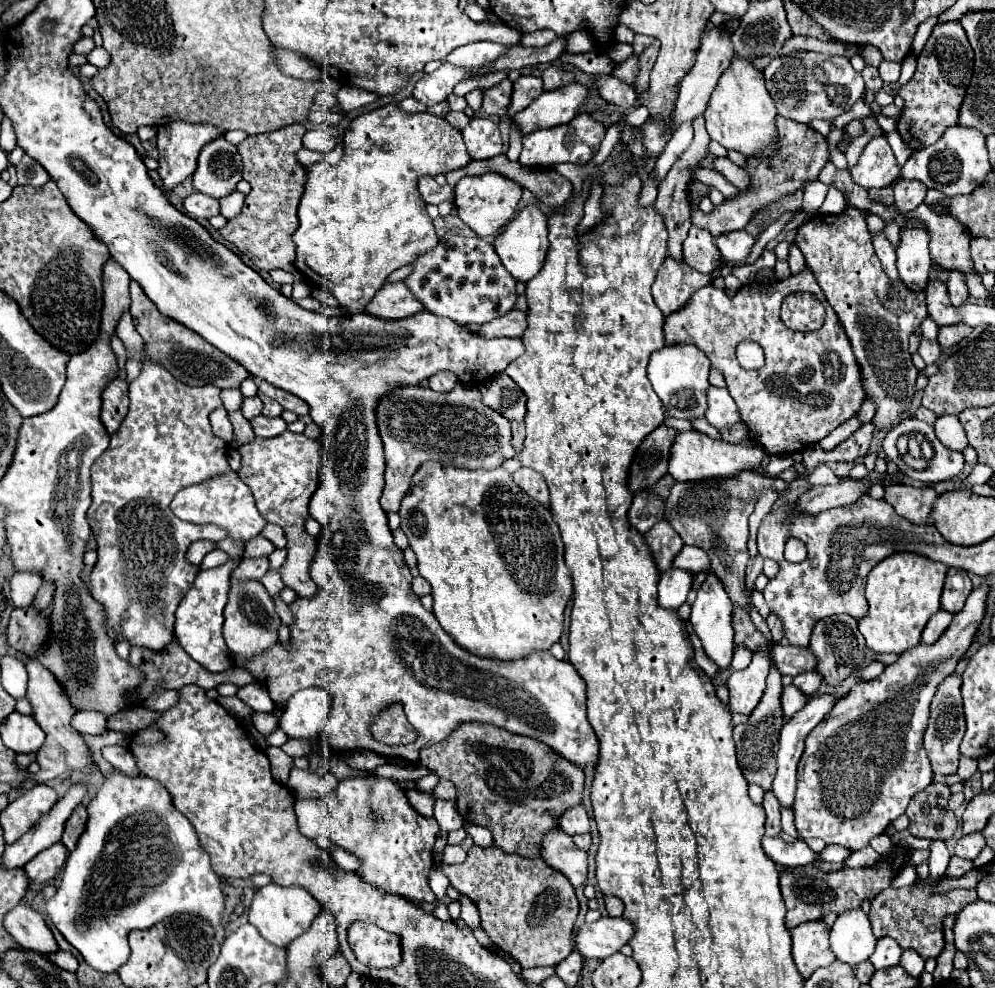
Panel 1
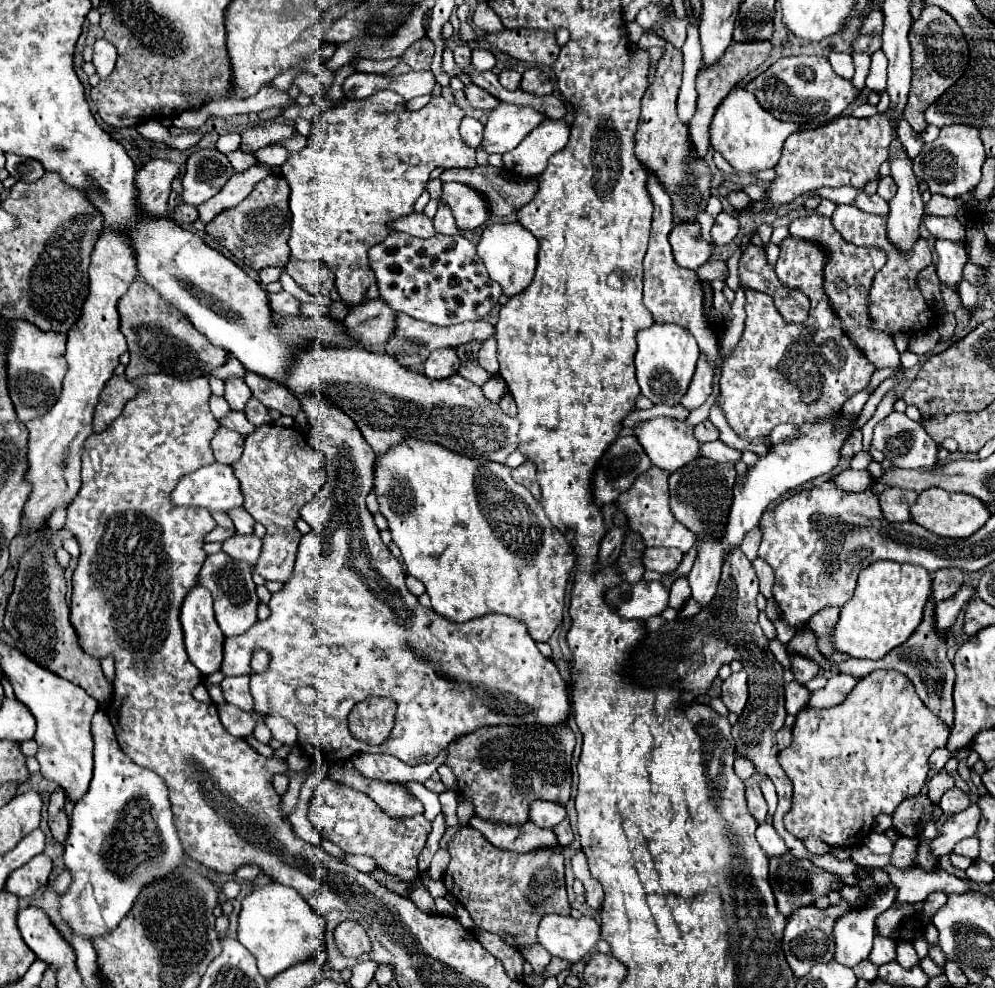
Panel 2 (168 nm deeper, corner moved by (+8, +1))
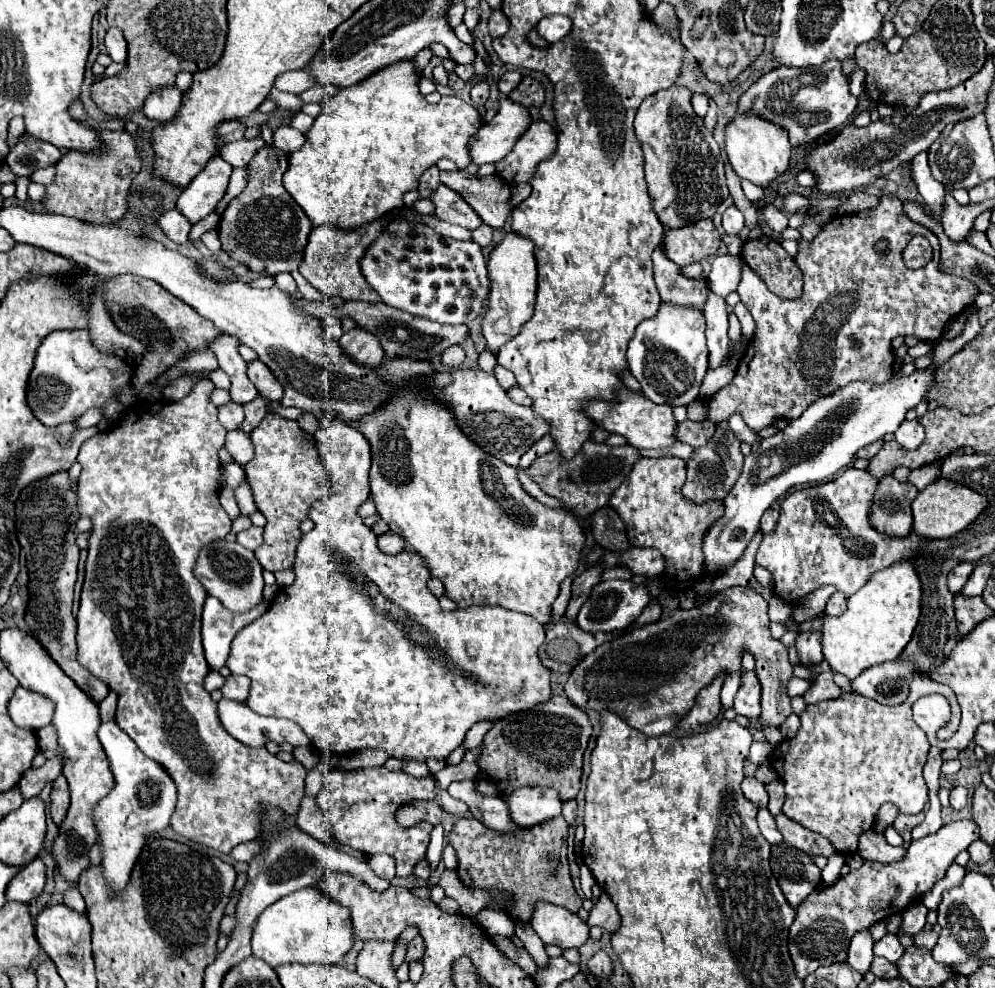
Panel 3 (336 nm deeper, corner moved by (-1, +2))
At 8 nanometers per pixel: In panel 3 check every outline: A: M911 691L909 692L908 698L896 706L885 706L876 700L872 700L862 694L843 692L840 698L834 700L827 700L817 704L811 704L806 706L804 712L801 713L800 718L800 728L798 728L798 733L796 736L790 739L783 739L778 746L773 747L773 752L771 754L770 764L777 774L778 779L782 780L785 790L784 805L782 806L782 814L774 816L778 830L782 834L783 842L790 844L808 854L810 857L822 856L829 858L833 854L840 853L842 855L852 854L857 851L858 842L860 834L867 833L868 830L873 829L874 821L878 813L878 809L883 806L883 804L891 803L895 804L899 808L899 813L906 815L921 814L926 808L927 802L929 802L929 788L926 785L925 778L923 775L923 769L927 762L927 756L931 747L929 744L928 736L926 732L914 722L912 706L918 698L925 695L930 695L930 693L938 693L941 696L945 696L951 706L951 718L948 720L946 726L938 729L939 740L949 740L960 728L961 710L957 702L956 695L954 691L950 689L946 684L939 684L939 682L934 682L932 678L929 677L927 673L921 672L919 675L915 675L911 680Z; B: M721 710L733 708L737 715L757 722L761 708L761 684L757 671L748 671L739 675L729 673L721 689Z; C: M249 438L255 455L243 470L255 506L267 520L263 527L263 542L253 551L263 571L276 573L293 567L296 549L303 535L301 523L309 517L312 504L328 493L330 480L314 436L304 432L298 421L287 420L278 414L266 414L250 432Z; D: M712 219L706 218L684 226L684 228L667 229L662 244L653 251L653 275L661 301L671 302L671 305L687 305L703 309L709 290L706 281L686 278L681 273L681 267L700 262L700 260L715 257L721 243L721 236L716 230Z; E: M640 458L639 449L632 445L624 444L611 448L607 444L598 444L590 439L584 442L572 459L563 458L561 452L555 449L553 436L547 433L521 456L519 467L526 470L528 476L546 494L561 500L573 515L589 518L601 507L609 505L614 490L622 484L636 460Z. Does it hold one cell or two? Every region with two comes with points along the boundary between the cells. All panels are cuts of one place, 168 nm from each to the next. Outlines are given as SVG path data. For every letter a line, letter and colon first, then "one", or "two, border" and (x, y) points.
A: two, border (782, 813), (811, 831), (819, 833), (837, 852)
B: two, border (741, 675), (738, 689), (732, 700), (733, 707)
C: one
D: two, border (662, 244), (664, 254), (680, 267)
E: two, border (554, 449), (552, 448), (540, 455), (526, 470)

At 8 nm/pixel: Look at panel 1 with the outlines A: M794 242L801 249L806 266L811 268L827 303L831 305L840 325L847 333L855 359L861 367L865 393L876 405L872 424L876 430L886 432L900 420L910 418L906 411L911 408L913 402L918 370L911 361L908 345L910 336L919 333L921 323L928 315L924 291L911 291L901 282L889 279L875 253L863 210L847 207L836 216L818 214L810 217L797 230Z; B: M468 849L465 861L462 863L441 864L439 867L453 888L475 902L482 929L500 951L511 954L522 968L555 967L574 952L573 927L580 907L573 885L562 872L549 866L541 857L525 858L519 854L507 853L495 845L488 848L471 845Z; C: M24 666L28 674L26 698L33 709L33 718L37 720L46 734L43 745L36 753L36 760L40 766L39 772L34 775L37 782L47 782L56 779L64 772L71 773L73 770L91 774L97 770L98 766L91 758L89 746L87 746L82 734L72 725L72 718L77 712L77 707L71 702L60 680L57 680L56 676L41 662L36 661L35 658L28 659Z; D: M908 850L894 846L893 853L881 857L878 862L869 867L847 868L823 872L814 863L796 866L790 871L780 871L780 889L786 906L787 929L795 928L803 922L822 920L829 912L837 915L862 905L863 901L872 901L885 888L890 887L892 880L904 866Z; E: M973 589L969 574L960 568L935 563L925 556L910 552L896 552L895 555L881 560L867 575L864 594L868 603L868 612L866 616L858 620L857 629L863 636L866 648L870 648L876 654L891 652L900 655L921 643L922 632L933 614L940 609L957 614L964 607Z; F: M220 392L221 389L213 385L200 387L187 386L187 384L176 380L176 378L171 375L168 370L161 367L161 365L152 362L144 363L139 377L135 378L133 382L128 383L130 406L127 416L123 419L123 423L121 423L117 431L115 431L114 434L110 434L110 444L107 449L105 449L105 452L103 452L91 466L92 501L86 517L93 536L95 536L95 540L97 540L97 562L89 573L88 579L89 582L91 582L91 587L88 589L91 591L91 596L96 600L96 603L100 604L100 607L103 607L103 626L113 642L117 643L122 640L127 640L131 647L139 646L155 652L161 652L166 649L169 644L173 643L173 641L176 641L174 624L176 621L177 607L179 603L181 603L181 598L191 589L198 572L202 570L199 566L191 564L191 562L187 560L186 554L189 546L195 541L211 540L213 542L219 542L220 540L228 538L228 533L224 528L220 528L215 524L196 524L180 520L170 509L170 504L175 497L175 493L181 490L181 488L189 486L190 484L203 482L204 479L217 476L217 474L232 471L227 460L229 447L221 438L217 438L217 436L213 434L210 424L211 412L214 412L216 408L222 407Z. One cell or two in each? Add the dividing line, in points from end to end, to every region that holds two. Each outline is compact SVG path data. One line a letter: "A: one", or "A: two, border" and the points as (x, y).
A: one
B: one
C: one
D: one
E: two, border (948, 567), (939, 597), (940, 608)
F: one

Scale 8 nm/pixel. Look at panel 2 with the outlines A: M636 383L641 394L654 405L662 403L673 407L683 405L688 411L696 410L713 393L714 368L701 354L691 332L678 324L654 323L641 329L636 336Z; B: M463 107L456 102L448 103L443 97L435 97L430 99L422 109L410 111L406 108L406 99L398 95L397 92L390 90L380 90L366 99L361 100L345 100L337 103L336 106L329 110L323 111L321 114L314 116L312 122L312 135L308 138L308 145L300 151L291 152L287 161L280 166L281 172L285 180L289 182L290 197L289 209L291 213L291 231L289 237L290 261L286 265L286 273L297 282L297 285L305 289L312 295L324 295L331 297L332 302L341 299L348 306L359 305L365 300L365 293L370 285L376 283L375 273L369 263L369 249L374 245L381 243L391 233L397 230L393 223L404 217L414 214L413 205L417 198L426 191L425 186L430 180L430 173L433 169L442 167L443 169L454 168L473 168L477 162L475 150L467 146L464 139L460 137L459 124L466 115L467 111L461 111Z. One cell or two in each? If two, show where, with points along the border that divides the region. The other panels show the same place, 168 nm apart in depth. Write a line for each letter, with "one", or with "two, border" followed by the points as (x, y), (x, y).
A: two, border (700, 353), (690, 383), (680, 399), (681, 402)
B: two, border (290, 258), (321, 261), (332, 273), (334, 288), (340, 298)

